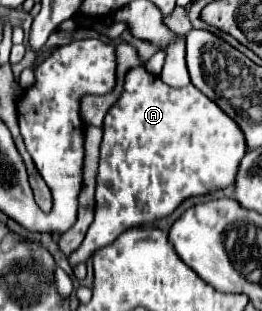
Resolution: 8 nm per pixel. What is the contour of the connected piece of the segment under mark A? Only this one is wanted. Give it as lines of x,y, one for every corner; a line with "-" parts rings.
144,67
126,73
124,91
106,113
106,127
100,143
100,163
96,175
96,215
82,245
68,255
70,269
84,263
96,249
110,245
120,233
132,227
150,225
168,217
188,197
200,197
234,183
238,161
246,155
246,141
234,121
214,105
192,83
186,87
170,87

